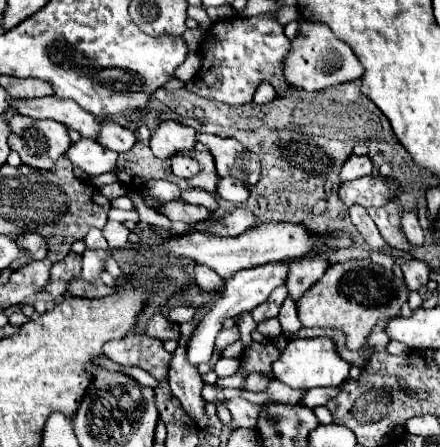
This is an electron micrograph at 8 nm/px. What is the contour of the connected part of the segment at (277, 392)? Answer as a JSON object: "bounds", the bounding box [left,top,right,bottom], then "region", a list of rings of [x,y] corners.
{"bounds":[222,379,305,405],"region":[[[272,379],[269,386],[260,393],[242,391],[241,389],[235,388],[224,388],[222,390],[222,395],[225,399],[242,397],[247,401],[258,405],[264,405],[271,401],[294,405],[301,401],[305,395],[305,391],[292,389],[287,385],[284,385],[284,383]]]}

